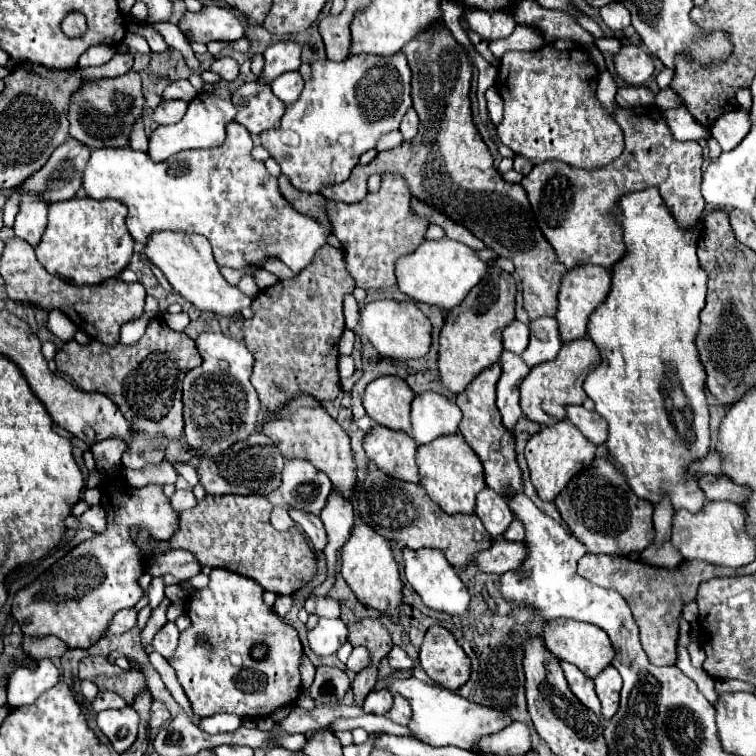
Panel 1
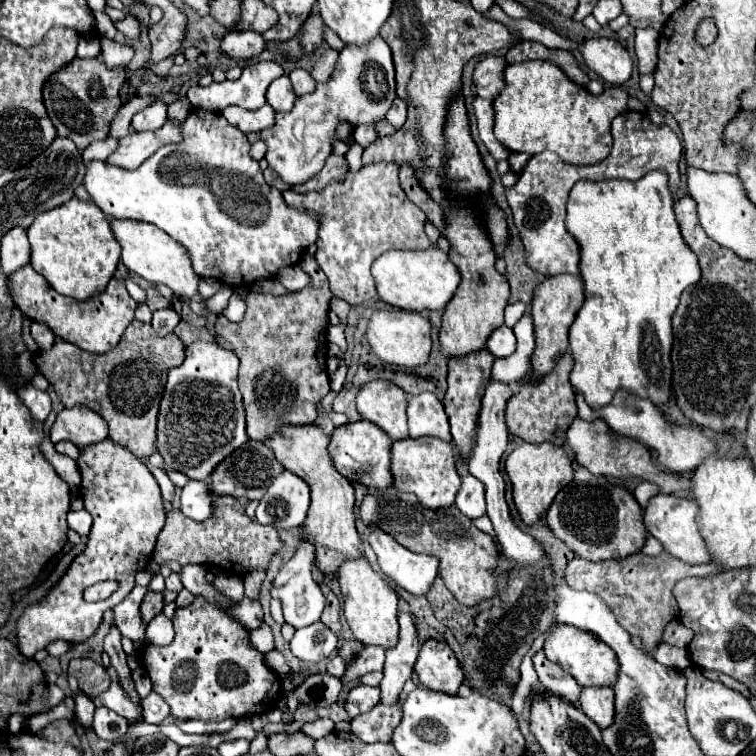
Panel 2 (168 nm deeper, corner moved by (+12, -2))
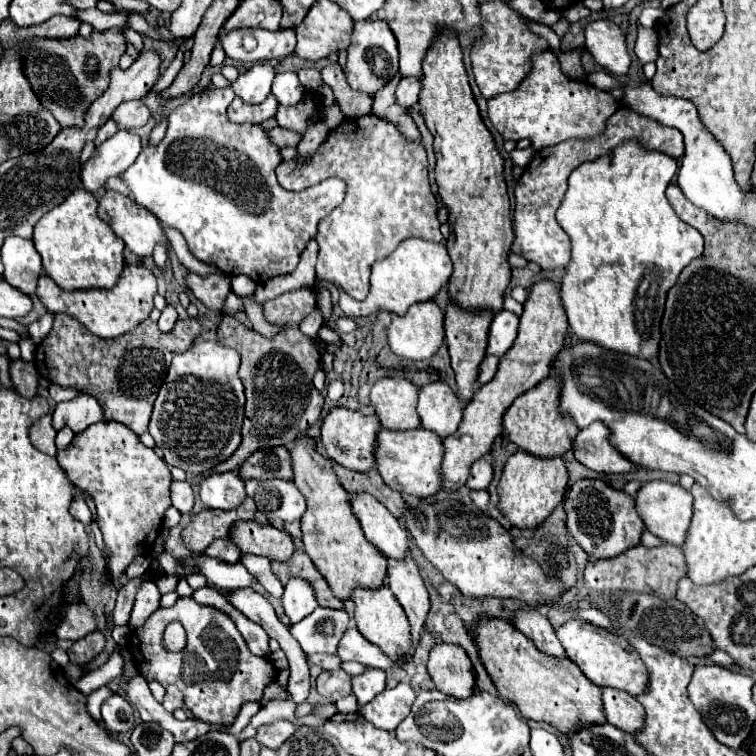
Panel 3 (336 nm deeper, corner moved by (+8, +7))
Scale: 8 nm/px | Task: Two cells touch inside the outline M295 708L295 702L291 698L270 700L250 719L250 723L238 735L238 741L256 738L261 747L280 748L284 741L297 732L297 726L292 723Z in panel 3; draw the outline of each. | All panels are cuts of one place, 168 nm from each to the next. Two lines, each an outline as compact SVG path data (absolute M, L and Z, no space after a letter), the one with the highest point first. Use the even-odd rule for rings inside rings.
M291 698L286 700L270 700L268 704L260 707L260 711L250 719L250 723L238 735L238 741L243 742L243 740L255 738L258 728L263 727L263 725L273 724L280 720L294 722L295 708L295 702Z
M280 720L258 728L255 738L261 744L261 747L267 746L270 749L278 749L295 732L297 732L297 726L295 724L289 720Z

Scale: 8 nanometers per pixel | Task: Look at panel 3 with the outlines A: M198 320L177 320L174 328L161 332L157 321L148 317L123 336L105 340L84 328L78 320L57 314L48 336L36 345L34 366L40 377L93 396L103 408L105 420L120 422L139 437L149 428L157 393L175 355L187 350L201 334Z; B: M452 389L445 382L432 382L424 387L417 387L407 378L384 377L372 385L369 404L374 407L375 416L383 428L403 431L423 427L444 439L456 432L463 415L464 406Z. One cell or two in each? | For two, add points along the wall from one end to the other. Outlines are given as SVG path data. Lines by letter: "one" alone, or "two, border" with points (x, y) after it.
A: one
B: two, border (419, 387), (415, 412), (421, 426)

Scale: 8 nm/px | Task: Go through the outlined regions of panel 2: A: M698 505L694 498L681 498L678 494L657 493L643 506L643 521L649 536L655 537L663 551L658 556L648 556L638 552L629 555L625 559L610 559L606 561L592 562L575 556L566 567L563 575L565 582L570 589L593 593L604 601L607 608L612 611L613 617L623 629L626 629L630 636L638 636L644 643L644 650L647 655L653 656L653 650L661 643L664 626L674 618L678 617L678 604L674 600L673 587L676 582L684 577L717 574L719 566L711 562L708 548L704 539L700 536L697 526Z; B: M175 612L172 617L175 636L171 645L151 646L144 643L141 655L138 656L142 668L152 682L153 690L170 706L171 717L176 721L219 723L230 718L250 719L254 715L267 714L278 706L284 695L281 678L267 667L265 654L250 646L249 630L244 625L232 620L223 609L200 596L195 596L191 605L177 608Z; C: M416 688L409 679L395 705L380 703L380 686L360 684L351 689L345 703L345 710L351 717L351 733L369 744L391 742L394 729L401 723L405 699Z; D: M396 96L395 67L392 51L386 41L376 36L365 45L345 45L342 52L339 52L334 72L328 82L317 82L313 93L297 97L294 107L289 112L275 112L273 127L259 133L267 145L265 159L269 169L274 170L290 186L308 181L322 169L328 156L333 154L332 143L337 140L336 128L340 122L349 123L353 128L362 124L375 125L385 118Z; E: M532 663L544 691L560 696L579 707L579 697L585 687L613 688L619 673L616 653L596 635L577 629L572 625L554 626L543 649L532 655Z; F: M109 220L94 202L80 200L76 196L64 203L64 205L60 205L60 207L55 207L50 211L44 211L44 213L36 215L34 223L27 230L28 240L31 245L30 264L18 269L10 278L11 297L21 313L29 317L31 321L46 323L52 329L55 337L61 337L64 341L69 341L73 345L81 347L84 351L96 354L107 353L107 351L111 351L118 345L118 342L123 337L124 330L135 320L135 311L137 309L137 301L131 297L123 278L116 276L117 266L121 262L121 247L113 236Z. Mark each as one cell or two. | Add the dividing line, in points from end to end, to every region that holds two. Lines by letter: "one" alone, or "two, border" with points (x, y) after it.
A: two, border (663, 550), (686, 562), (694, 564), (711, 562)
B: one
C: two, border (379, 702), (366, 712), (351, 718)
D: one
E: two, border (543, 649), (543, 653), (550, 660), (557, 663), (583, 687)
F: two, border (29, 265), (56, 291), (75, 300), (88, 300), (95, 296), (116, 276)

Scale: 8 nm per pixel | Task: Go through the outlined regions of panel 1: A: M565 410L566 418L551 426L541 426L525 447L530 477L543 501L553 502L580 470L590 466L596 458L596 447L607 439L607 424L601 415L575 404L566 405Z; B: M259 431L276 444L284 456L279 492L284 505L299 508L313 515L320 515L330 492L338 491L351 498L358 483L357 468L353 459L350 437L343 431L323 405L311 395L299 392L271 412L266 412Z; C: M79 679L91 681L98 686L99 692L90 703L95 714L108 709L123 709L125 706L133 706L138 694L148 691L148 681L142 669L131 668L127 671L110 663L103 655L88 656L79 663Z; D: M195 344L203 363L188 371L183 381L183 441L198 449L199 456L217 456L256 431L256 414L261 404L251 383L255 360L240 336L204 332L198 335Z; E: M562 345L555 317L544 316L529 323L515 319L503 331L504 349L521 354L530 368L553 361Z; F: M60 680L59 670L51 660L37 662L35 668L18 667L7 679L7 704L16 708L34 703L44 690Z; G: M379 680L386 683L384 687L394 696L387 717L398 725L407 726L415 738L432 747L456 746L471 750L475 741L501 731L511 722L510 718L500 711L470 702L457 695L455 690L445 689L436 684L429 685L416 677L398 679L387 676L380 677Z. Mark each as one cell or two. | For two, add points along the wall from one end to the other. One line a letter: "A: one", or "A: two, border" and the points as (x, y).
A: two, border (566, 418), (581, 432), (596, 446)
B: two, border (285, 460), (307, 458), (325, 473), (333, 489)
C: two, border (99, 691), (107, 689), (115, 692), (126, 705)
D: one
E: two, border (529, 323), (527, 347), (521, 354)
F: one
G: two, border (393, 694), (400, 694), (411, 708), (412, 716), (407, 726)

